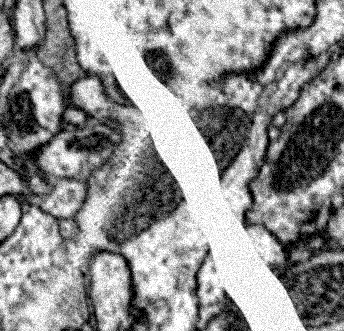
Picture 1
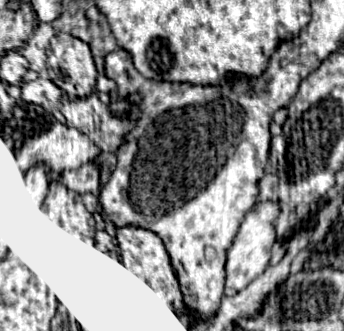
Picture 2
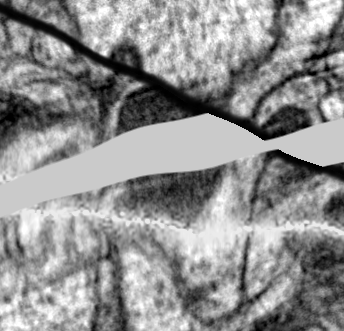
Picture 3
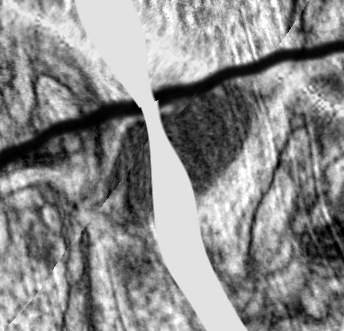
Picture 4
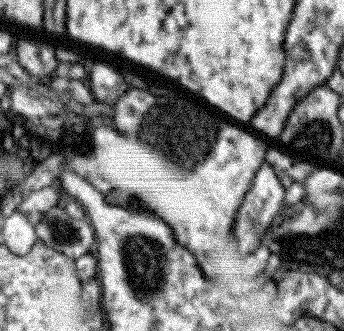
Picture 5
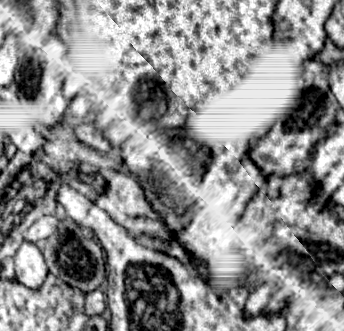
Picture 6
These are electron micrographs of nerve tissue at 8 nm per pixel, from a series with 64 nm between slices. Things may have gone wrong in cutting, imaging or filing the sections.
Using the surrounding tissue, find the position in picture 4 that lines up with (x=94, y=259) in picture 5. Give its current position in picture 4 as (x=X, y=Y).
(x=82, y=266)

